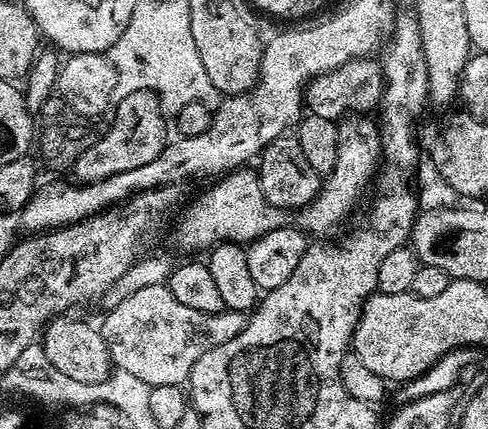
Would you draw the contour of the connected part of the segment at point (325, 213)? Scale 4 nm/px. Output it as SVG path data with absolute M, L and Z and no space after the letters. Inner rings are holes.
M347 115L338 121L338 142L336 143L336 167L323 180L321 189L312 203L297 210L297 228L307 234L330 233L350 212L362 193L362 188L375 176L380 161L378 148L378 127L369 116Z

